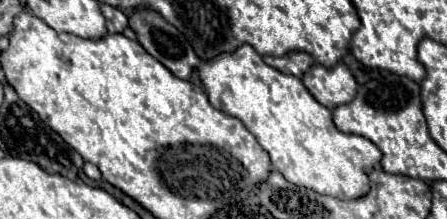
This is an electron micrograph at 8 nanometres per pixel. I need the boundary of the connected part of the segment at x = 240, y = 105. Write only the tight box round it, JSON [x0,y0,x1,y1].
[198,45,382,199]

